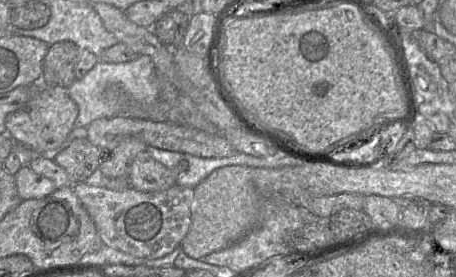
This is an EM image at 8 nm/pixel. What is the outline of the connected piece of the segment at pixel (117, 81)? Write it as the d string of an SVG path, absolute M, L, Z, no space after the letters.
M142 55L136 60L125 63L104 63L98 61L83 78L74 80L67 88L70 97L78 106L78 116L74 128L87 127L99 118L115 117L113 109L105 101L105 90L110 85L119 85L125 92L141 106L150 106L159 97L160 74L157 72L152 59Z

